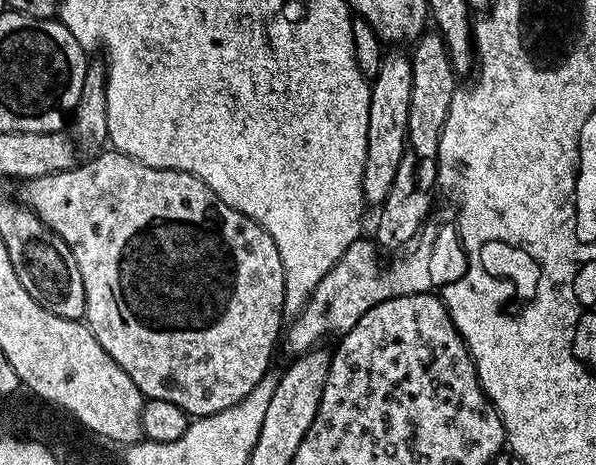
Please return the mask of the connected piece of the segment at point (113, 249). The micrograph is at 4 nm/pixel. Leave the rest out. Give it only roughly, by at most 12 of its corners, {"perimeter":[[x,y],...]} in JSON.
{"perimeter":[[185,171],[28,180],[86,325],[144,398],[245,399],[277,243]]}

